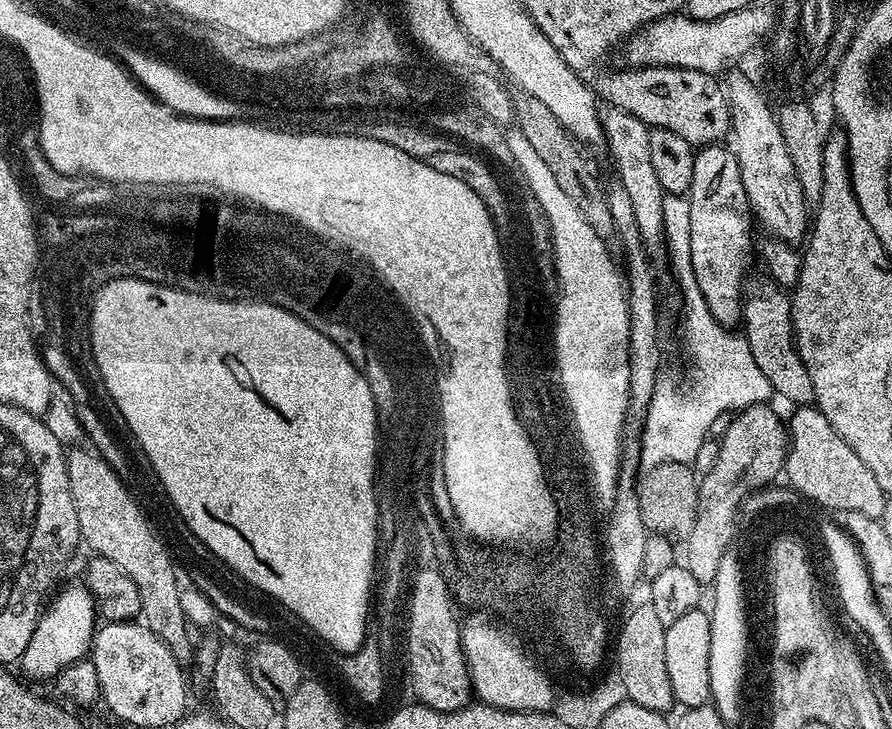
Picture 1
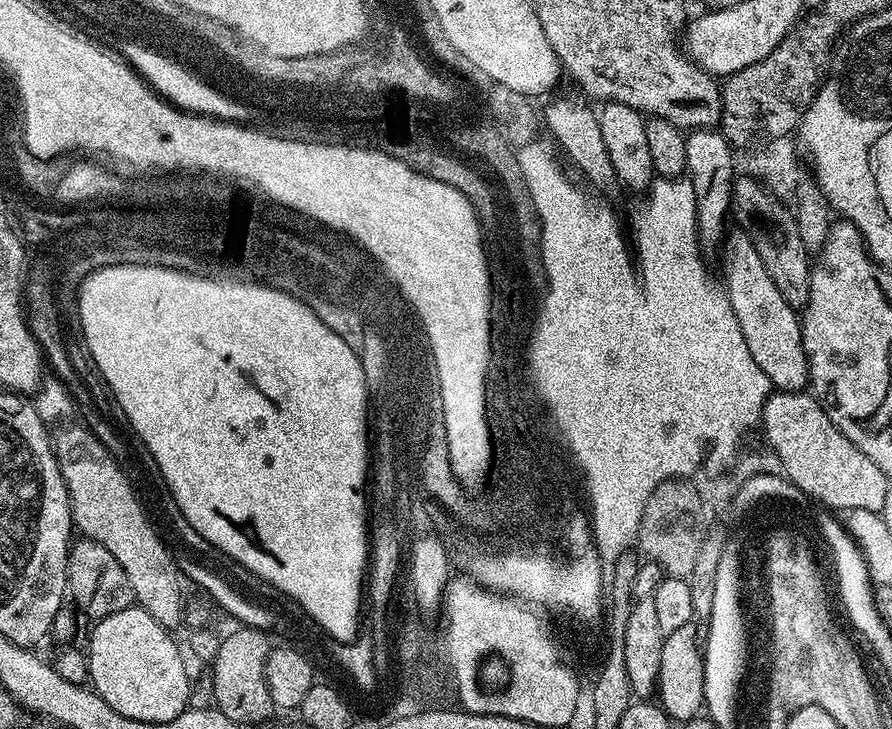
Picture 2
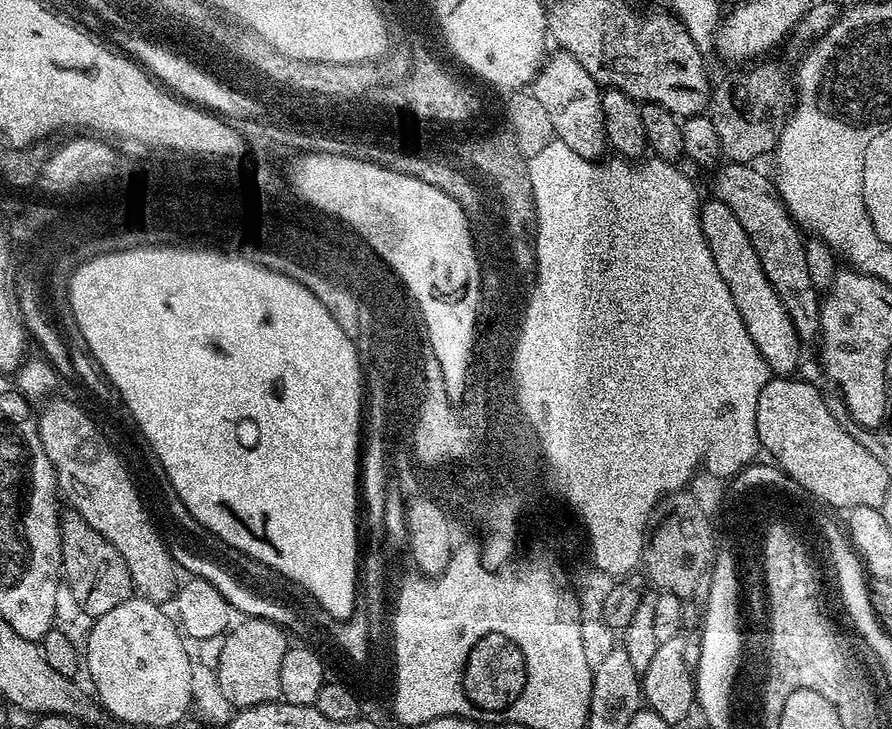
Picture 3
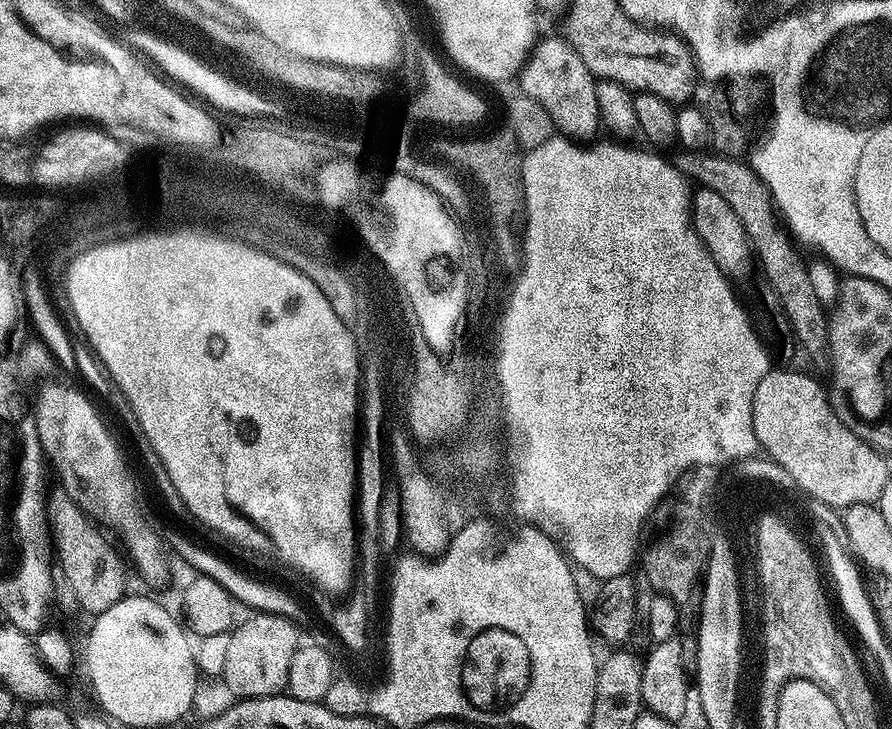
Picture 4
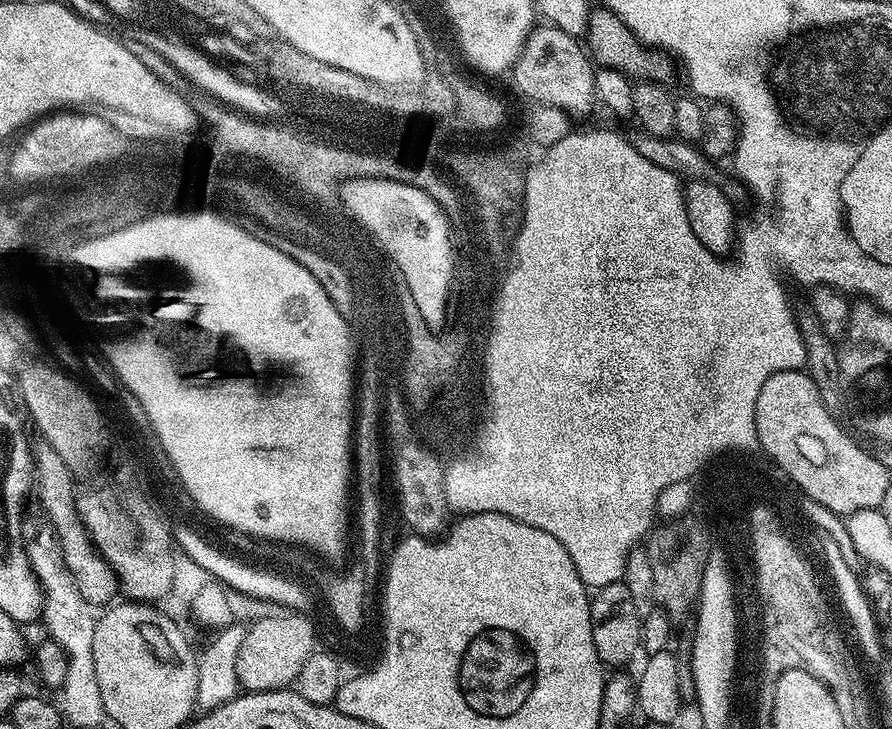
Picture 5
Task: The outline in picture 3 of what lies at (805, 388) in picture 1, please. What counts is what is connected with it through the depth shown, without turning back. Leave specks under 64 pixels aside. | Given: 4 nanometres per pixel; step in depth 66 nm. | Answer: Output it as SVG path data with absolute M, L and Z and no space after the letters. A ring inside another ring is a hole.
M709 198L701 208L699 205L698 223L712 255L712 265L726 284L743 325L746 326L751 341L755 343L755 348L766 361L769 371L780 378L793 375L800 360L802 343L789 314L762 270L762 262L758 262L758 254L750 238L746 238L746 230L742 230L742 222L734 218L734 210L730 210L726 202Z

